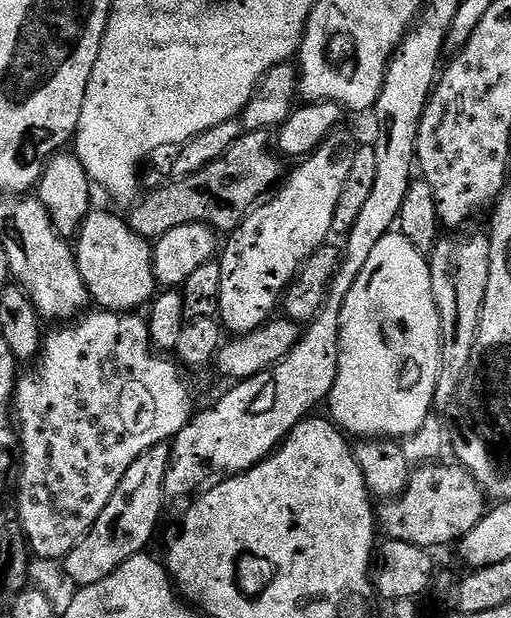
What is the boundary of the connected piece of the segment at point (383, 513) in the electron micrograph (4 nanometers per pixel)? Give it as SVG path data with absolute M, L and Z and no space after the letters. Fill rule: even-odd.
M423 465L412 470L411 479L402 495L397 499L384 502L377 511L377 527L384 531L387 539L405 541L409 545L417 545L428 549L443 547L446 543L458 544L464 535L468 535L485 514L485 496L479 482L469 474L465 468L452 465L452 467L439 467L440 465Z

